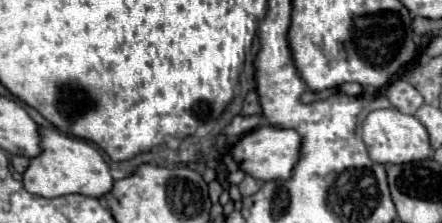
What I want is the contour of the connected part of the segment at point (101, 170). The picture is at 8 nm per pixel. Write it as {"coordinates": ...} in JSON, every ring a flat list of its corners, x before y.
{"coordinates":[[41,128,41,148,43,152,31,160,29,168,23,174,25,190,43,198,57,198,67,194,83,194,91,198,103,198,113,188,113,176,109,164,103,156,85,140,71,138,59,130]]}

